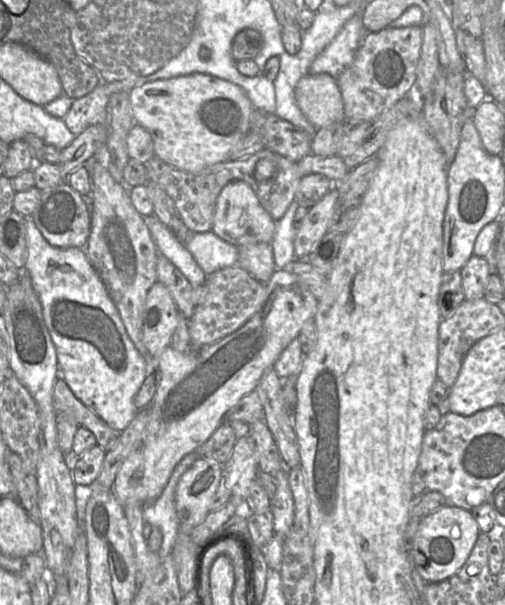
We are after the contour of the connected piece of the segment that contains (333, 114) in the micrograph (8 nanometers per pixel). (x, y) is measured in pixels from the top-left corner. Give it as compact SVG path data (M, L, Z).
M309 73L303 76L294 94L297 106L316 129L346 121L340 89L331 75Z

